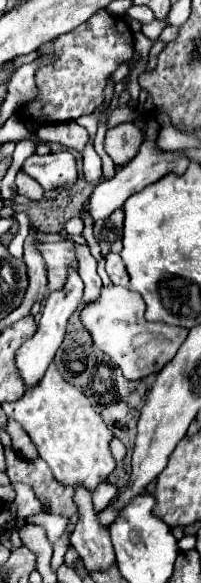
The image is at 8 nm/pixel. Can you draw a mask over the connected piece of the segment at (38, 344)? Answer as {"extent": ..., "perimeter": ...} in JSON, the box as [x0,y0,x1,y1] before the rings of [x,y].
{"extent":[16,271,84,389],"perimeter":[[[72,271],[70,277],[68,277],[68,281],[66,281],[66,287],[64,287],[62,291],[50,293],[50,295],[46,297],[46,305],[44,305],[44,309],[42,309],[42,319],[40,319],[40,323],[38,323],[38,329],[36,329],[34,337],[30,337],[28,341],[24,341],[24,345],[20,345],[20,349],[16,351],[16,369],[18,369],[18,375],[20,375],[20,379],[24,381],[24,387],[26,387],[26,389],[38,385],[40,379],[44,377],[48,365],[52,363],[52,359],[54,359],[58,347],[60,347],[62,341],[64,341],[68,317],[76,311],[78,303],[82,301],[82,289],[84,289],[84,285],[82,285],[78,273]]]}

